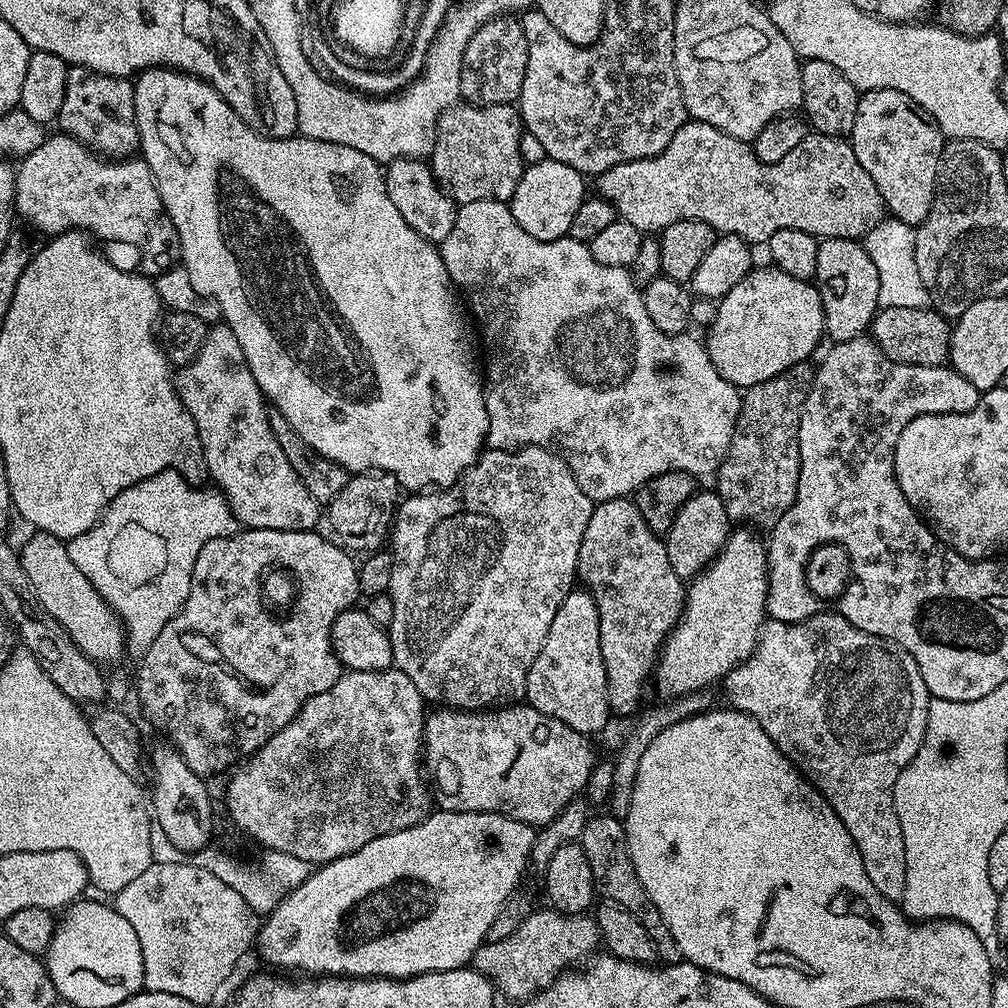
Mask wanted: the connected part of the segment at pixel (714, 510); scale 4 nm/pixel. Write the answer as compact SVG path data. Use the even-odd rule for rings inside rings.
M698 490L678 510L670 530L666 533L664 545L674 574L678 574L678 578L685 582L695 580L723 550L729 535L730 521L722 498L715 490L708 490L708 492Z

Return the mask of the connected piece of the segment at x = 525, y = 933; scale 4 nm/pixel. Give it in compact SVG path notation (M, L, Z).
M544 906L541 912L532 911L514 934L498 942L481 944L470 964L492 983L501 997L523 1002L550 987L565 972L583 965L601 944L600 930L591 915L568 916Z

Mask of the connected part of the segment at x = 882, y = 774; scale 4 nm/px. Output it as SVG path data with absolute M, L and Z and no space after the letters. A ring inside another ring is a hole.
M820 610L816 615L807 616L805 620L797 620L794 624L768 618L765 619L764 627L761 628L760 636L756 640L756 649L752 651L750 658L746 658L734 670L730 670L728 676L724 677L723 688L725 694L728 695L727 703L736 711L745 712L750 718L754 718L758 722L758 726L762 726L762 730L766 730L766 734L774 742L774 746L778 746L778 750L782 750L784 757L824 795L832 809L838 814L838 818L842 818L842 826L846 826L846 830L850 830L850 838L854 838L854 842L862 854L862 862L866 866L866 874L870 878L870 882L874 882L874 890L878 890L878 894L882 894L887 900L903 901L906 890L906 846L902 842L902 826L898 822L898 814L894 810L894 782L898 782L898 774L902 774L902 770L906 770L906 766L912 761L914 754L918 754L918 750L922 746L928 725L928 702L930 699L926 690L926 682L922 682L922 674L918 670L914 658L910 658L910 654L906 654L906 650L902 650L891 640L883 640L881 636L866 634L862 630L858 630L836 610L832 610L832 612Z

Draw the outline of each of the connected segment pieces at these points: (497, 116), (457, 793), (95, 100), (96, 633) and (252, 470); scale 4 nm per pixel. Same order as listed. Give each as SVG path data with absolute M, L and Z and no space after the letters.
M457 102L441 112L430 167L440 189L457 205L483 200L511 201L526 167L520 154L522 121L513 105L478 107Z
M531 706L478 712L441 707L432 711L427 713L424 722L423 747L427 763L428 760L432 763L430 792L435 807L441 812L497 812L523 824L549 824L571 800L583 793L592 768L598 762L589 737Z
M69 67L66 98L62 98L59 124L59 131L63 135L72 136L101 157L131 157L140 146L133 81L123 76L107 76L101 72L92 72L89 68Z
M33 531L31 535L32 537L24 545L19 545L18 555L22 562L22 570L26 570L26 578L30 578L30 586L34 590L38 602L46 610L46 614L50 614L50 618L54 618L62 625L66 634L78 646L78 650L82 650L82 654L86 654L96 664L106 666L111 660L118 659L122 654L125 655L126 633L120 617L94 590L90 578L86 578L86 574L82 574L82 570L78 570L78 566L74 566L74 562L68 553L67 543L59 540L57 536L51 536L45 532Z
M217 322L209 327L199 354L175 373L174 383L180 401L198 426L198 448L206 454L211 483L228 499L237 525L306 532L315 529L319 520L321 523L322 506L282 454L282 446L270 430L269 405L227 324Z

